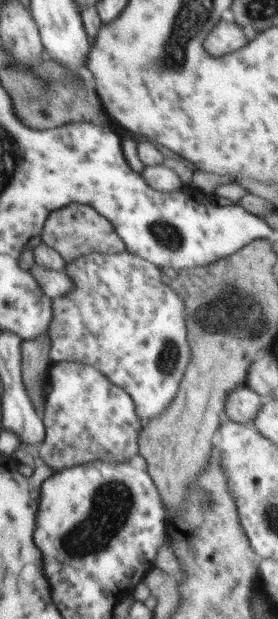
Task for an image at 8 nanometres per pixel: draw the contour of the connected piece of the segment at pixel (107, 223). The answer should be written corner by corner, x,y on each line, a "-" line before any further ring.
72,204
64,210
51,214
42,234
42,240
48,246
58,249
68,263
95,252
112,254
129,250
126,241
116,230
115,224
90,205

